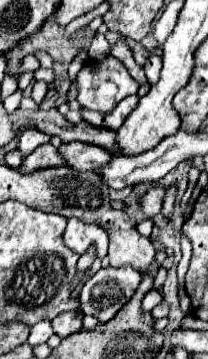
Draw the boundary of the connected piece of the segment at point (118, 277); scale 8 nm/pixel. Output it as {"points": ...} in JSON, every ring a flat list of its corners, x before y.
{"points":[[131,266,101,268,83,284,79,308,83,314,95,316,99,322,109,322,109,318,129,302,139,282,141,274]]}

